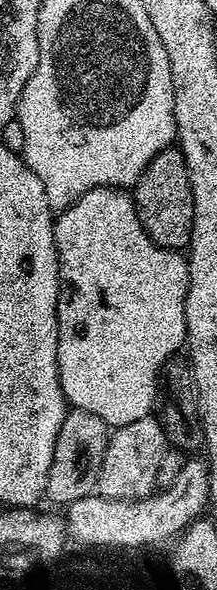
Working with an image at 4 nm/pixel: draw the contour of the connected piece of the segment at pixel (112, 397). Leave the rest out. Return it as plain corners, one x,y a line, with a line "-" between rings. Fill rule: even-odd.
93,188
88,190
88,194
84,194
80,199
76,200
72,206
61,209
57,213
54,221
54,241
56,242
56,250
58,251
58,377
60,378
60,386
62,392
66,396
67,405
79,408
80,410
88,410
88,414
96,414
96,418
104,418
104,422
111,428
116,429
120,426
128,426
128,422
136,422
136,418
144,418
151,415
155,411
154,399
158,396
158,388
160,392
160,377
163,375
167,360
175,355
174,352
180,349
186,342
186,295
188,294
188,286
190,285
190,265
187,257
181,251
173,248
161,248
156,246
156,242
152,242
152,238
148,238
148,234
144,230
144,226
140,222
140,218
136,214
136,206
133,199
125,191
117,188

